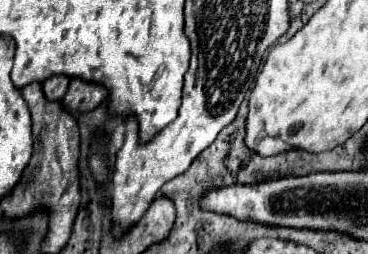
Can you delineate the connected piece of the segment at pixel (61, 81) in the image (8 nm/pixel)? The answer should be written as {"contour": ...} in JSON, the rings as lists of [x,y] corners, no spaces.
{"contour":[[[56,75],[56,77],[50,77],[42,83],[42,91],[44,91],[46,99],[60,101],[68,89],[68,83],[70,83],[70,79],[66,75]]]}

